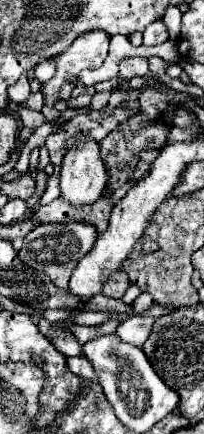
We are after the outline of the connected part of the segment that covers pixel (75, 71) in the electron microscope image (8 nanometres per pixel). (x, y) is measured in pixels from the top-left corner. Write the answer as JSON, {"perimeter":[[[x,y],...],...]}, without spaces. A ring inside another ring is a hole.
{"perimeter":[[[89,31],[82,33],[73,41],[73,45],[57,55],[57,73],[51,81],[41,85],[41,93],[45,95],[45,105],[41,113],[45,115],[47,121],[55,121],[61,117],[61,113],[55,109],[55,103],[59,101],[61,87],[67,83],[67,77],[77,77],[83,69],[97,69],[103,65],[107,59],[109,49],[109,36],[107,33]]]}

